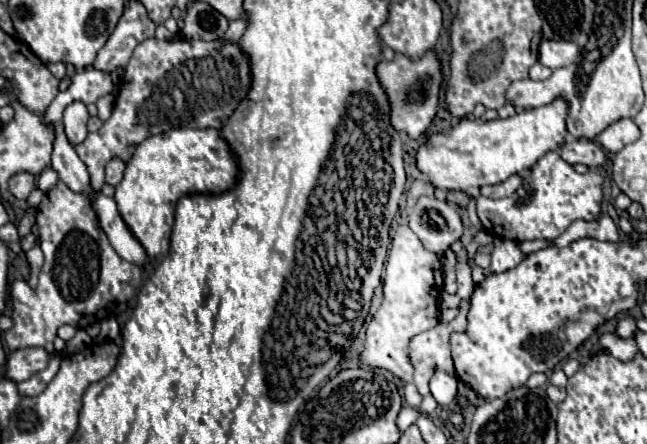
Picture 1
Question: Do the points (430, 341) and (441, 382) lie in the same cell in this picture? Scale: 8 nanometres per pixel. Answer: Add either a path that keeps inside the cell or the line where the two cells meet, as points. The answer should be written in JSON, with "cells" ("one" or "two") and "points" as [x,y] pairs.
{"cells":"two","points":[[440,409],[440,406],[430,393],[429,382],[431,376],[435,370],[442,370],[455,376]]}

